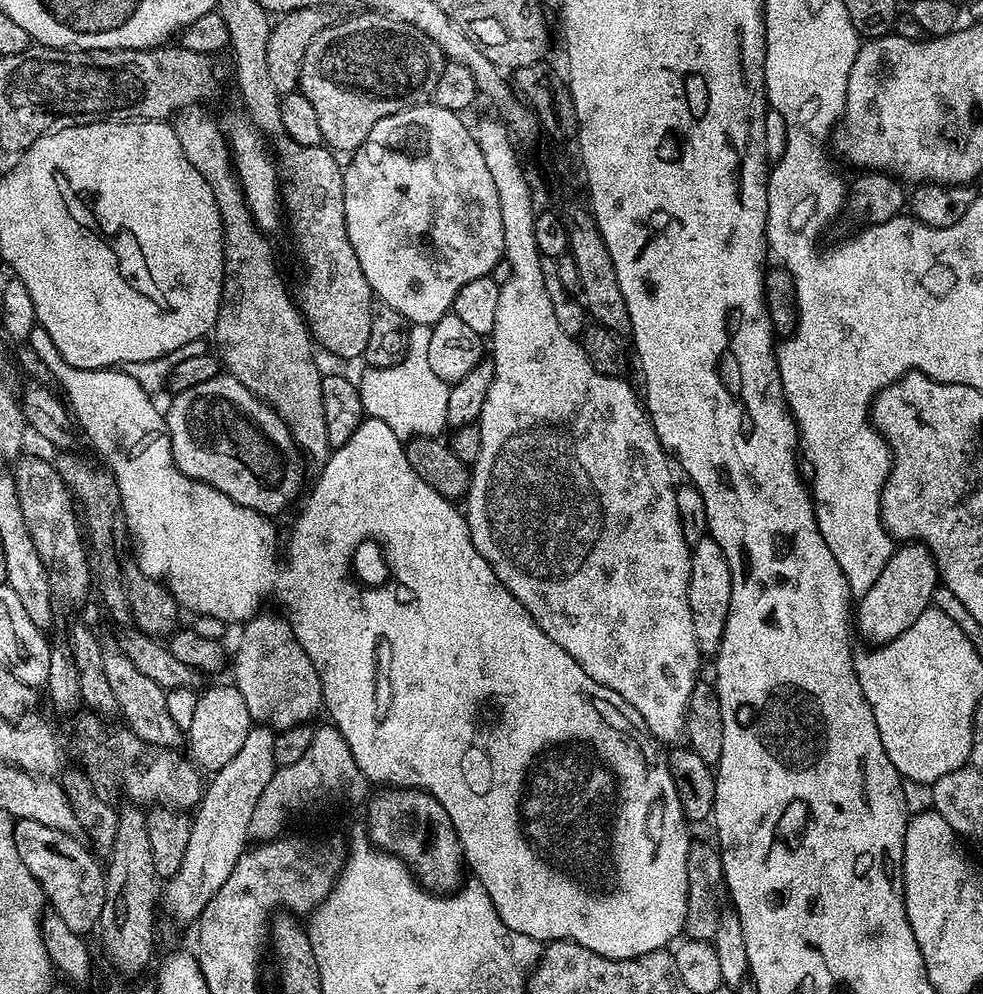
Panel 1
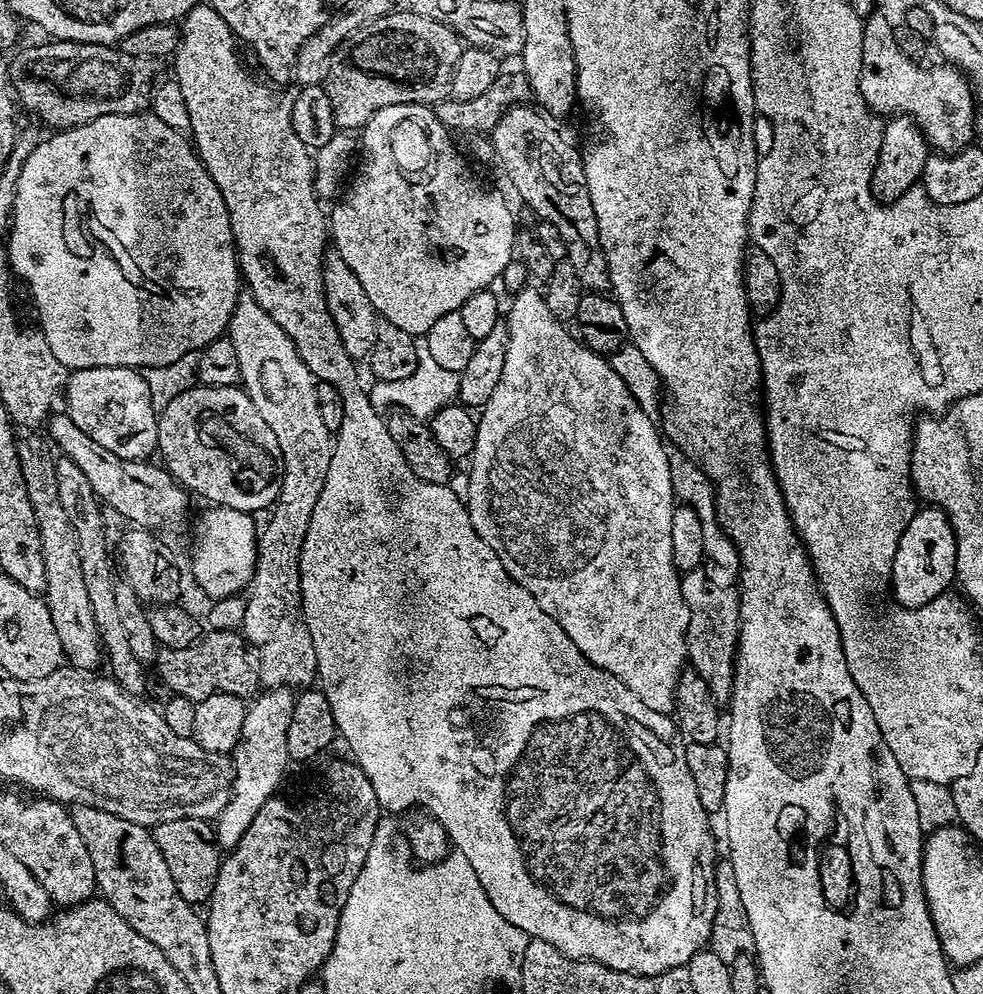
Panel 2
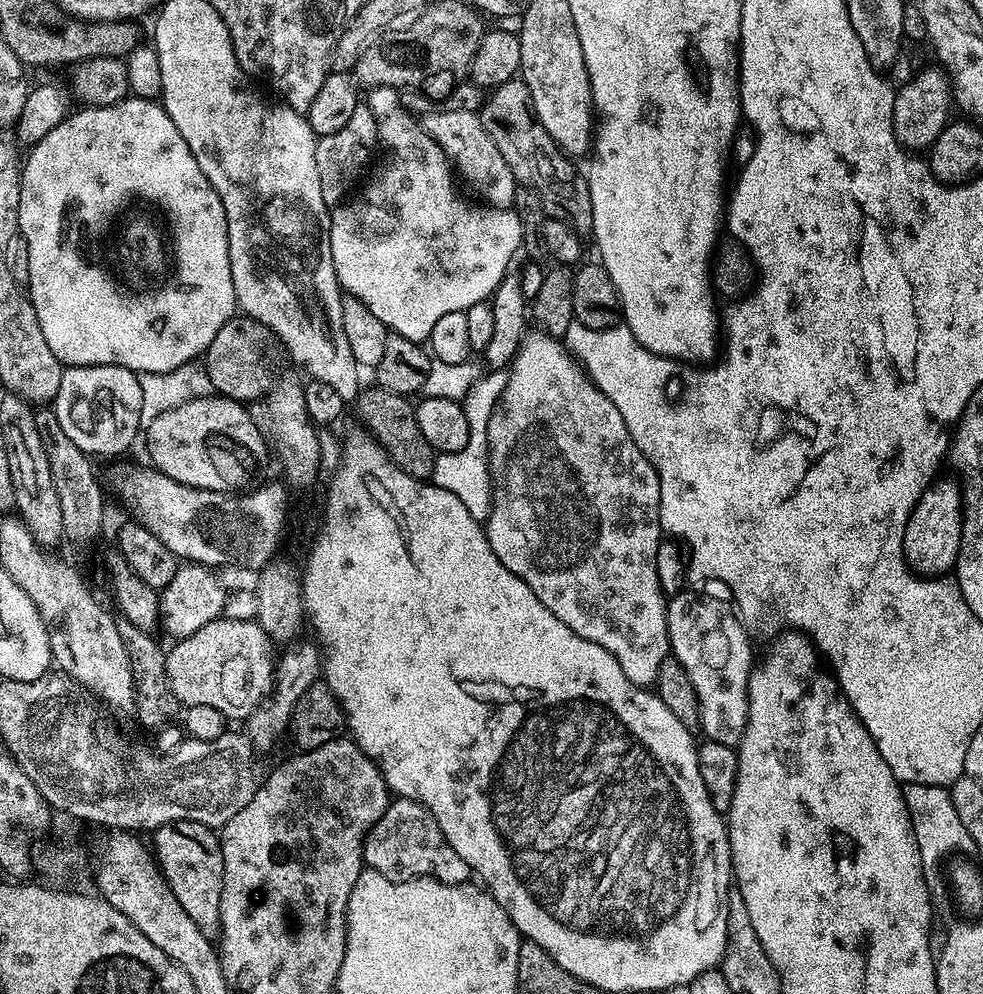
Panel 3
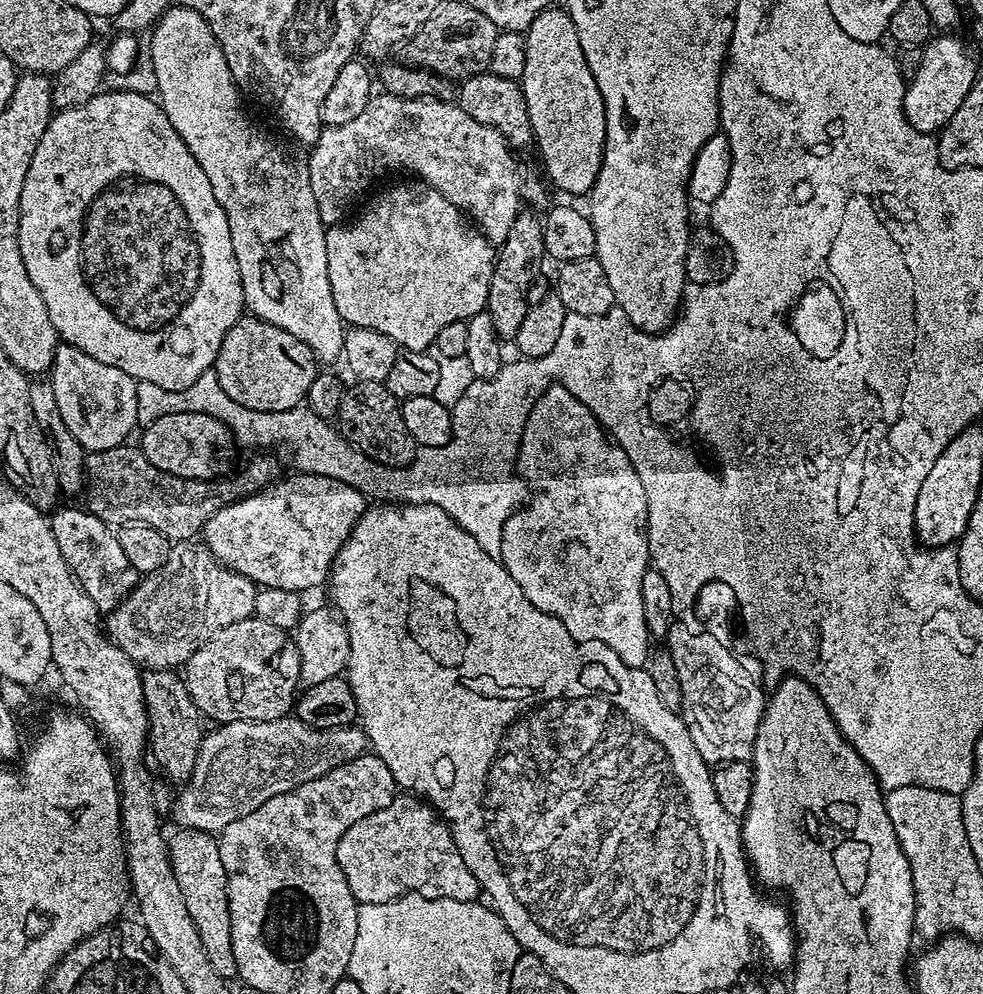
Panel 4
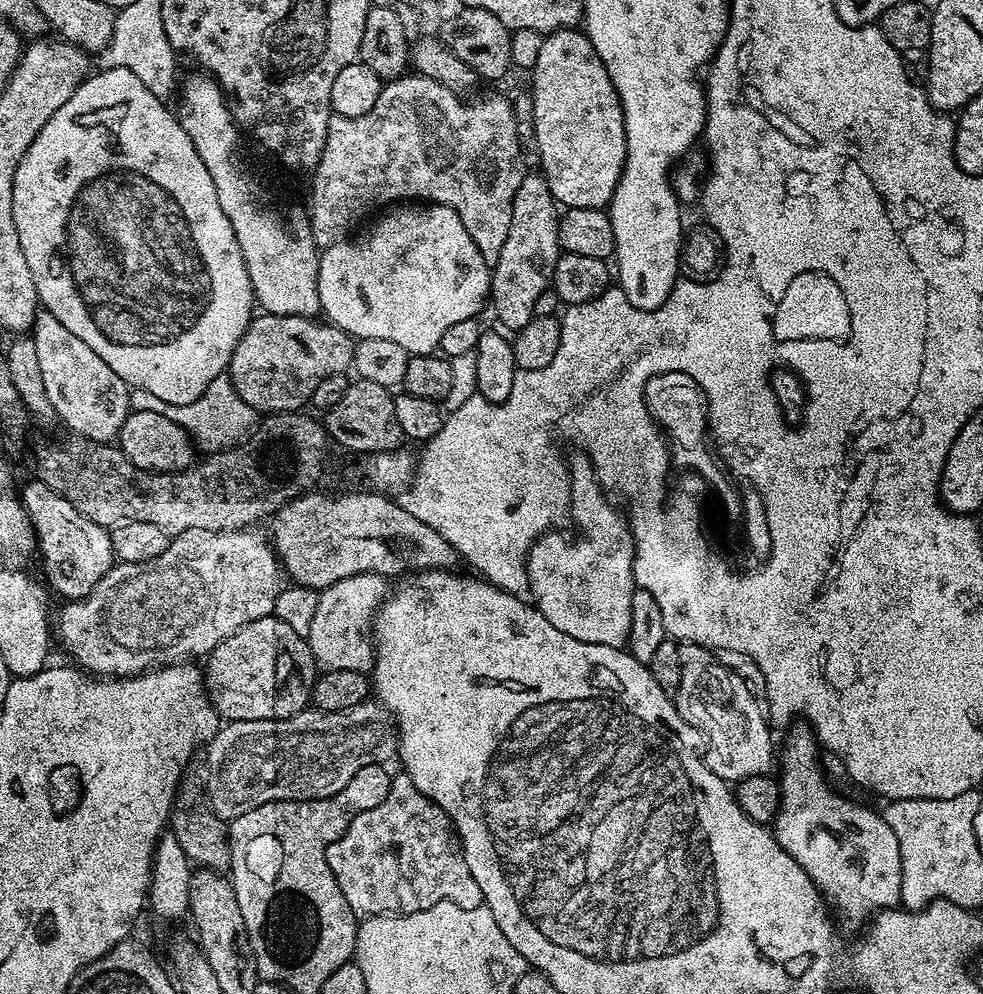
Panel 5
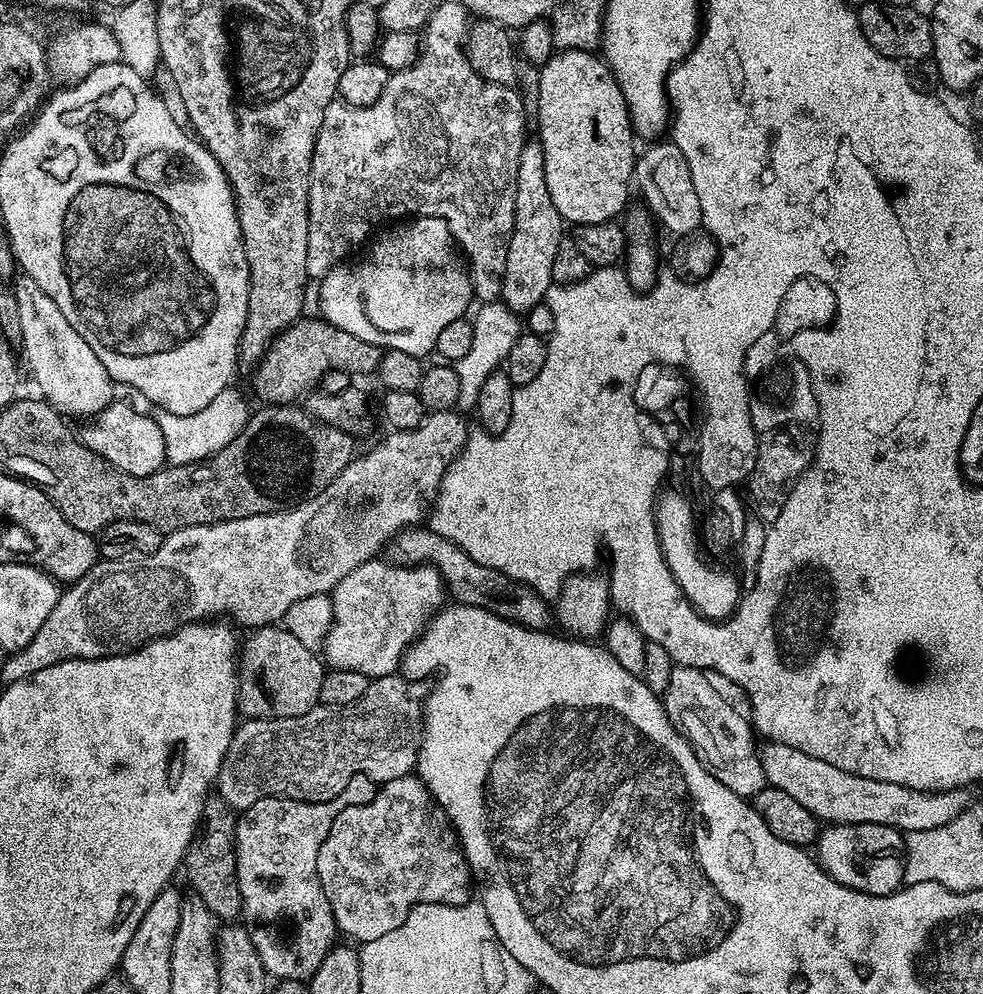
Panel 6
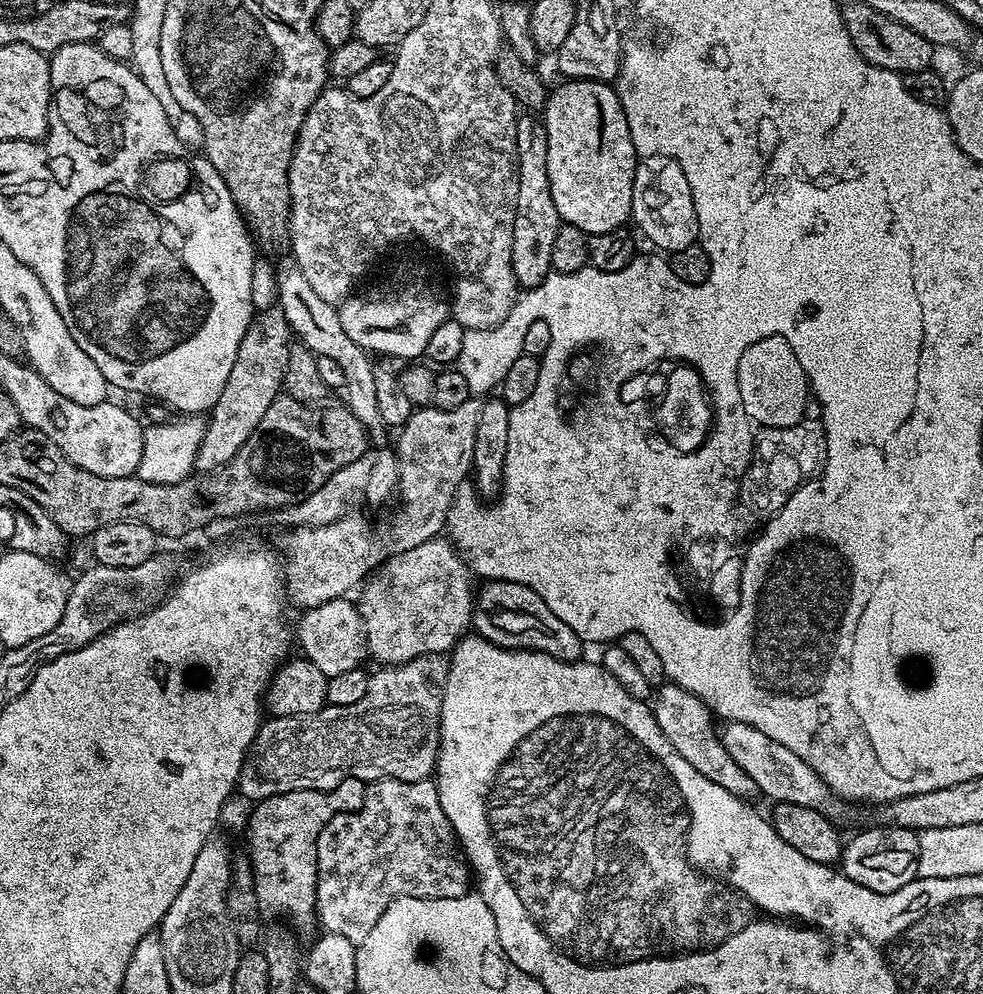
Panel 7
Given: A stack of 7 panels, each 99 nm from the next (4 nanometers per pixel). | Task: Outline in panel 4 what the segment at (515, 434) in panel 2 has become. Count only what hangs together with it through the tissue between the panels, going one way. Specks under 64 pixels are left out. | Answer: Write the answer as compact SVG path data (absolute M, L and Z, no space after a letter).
M552 386L533 403L532 413L528 416L528 422L520 439L520 451L516 453L515 466L520 479L530 489L531 495L527 497L526 503L517 508L512 513L512 517L504 524L502 546L498 553L500 563L504 565L510 578L514 578L514 582L518 582L518 586L522 586L522 594L526 594L526 598L530 598L530 602L534 602L534 606L538 606L538 610L558 618L562 622L562 626L566 626L566 630L576 640L602 642L606 646L610 646L610 650L614 650L614 654L618 654L618 658L622 658L622 662L626 662L628 668L644 668L650 655L648 611L644 609L644 599L642 598L642 578L650 571L648 499L646 498L646 486L642 486L640 472L630 462L628 453L610 439L604 425L600 423L596 415L570 390Z

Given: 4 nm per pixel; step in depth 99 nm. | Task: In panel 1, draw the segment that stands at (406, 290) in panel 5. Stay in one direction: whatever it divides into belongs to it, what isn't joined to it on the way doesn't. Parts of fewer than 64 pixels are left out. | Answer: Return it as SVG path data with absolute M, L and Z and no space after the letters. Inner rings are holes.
M435 102L417 104L414 108L405 108L397 116L387 116L370 130L366 142L351 153L349 164L344 168L344 209L346 210L346 230L350 238L350 246L354 246L354 254L358 254L358 262L362 265L362 274L366 274L366 282L372 287L373 293L380 296L387 307L398 310L413 325L433 325L437 320L449 315L456 295L468 282L474 278L482 278L495 273L496 263L501 263L504 255L504 226L502 210L498 200L498 189L494 186L494 177L486 166L486 158L482 158L482 150L478 150L478 142L473 129L463 124L461 117L455 112L439 108ZM400 128L402 135L408 139L408 144L396 141L396 131Z

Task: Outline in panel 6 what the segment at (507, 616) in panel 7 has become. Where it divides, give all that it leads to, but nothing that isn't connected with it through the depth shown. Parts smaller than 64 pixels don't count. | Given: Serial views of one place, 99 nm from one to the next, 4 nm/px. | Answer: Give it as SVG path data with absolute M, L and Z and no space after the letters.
M428 526L405 528L386 545L386 559L390 564L407 564L415 566L426 564L436 568L444 579L444 587L451 599L457 604L478 606L504 620L512 620L524 628L551 629L554 624L554 612L549 601L538 595L530 586L502 574L498 570L490 570L490 566L482 566L482 562L474 562L470 554L466 554L454 542L442 538Z

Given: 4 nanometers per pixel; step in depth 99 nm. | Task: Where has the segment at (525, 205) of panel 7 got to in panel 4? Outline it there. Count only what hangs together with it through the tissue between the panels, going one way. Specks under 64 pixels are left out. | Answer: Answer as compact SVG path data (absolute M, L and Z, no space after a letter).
M521 210L514 218L514 226L510 226L510 234L506 234L503 244L496 253L496 265L490 278L488 306L486 311L494 318L494 330L502 338L514 338L518 334L518 326L522 326L522 318L526 318L528 309L527 290L536 276L541 275L540 263L545 263L544 254L544 221L535 211Z

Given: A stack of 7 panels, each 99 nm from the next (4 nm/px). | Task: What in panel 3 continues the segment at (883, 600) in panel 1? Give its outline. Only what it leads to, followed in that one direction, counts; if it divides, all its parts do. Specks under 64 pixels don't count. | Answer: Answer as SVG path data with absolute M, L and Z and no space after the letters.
M933 479L918 498L914 510L908 514L908 525L902 530L902 555L908 559L908 566L913 572L924 578L940 578L951 573L956 566L960 553L960 535L964 525L964 498L959 479Z

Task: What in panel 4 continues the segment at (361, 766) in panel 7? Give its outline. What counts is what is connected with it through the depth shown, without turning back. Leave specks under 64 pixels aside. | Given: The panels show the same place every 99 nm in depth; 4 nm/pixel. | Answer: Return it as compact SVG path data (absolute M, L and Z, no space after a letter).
M292 714L277 720L239 720L213 729L213 732L211 729L201 740L198 758L188 779L196 780L196 796L188 792L188 828L213 834L218 834L223 828L230 826L230 822L242 818L242 814L250 814L250 810L262 806L262 802L270 802L270 798L286 794L302 786L302 782L320 778L331 768L365 755L370 748L368 735L359 726L318 730L306 726L306 722L297 720Z

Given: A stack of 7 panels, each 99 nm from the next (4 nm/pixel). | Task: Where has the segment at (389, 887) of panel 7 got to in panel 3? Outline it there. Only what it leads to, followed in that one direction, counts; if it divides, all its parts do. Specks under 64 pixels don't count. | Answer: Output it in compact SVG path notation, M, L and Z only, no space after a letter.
M403 798L393 799L388 805L386 814L382 814L382 818L378 818L376 825L365 836L364 863L367 867L383 874L388 880L401 882L427 878L441 880L443 884L466 884L473 875L470 865L462 862L462 858L458 858L458 850L454 850L454 846L450 846L450 842L446 842L438 822L434 822L434 814L430 814L430 810L426 810L426 806Z

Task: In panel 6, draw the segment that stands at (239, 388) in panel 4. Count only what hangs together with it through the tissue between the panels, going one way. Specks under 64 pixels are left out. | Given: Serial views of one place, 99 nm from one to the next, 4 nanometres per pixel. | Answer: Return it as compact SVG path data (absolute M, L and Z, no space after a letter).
M306 316L297 320L291 327L280 332L264 352L263 358L256 366L258 372L252 380L252 386L264 400L263 403L270 406L295 403L319 385L326 370L346 370L353 376L370 373L373 375L379 371L385 349L377 344L354 338L354 334L342 331L323 319L315 319L310 320Z

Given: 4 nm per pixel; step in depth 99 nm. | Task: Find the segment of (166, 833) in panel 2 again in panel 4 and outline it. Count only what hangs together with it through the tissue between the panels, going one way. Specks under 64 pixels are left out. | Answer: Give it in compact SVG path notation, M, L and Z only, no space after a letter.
M181 827L168 840L168 857L174 870L174 878L178 878L182 898L186 901L186 911L194 921L198 938L202 938L202 950L206 950L206 958L210 958L210 966L214 966L219 976L235 977L234 946L230 938L228 875L226 866L222 866L219 839L211 832Z

